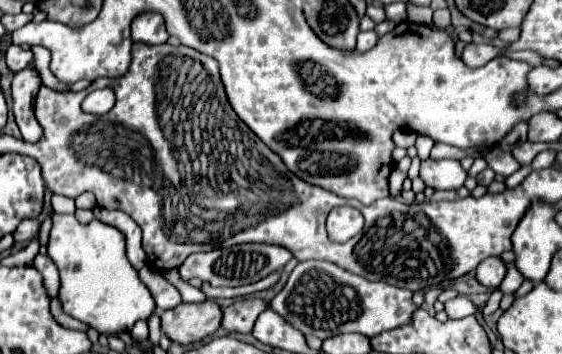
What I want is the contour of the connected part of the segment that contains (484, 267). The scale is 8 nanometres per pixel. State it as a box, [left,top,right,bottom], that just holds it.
[476,257,506,289]

